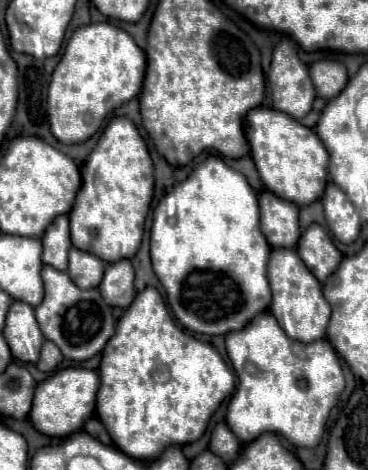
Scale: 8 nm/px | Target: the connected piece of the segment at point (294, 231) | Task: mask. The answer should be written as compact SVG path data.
M271 192L259 194L261 230L273 248L295 248L299 240L299 208L293 202L283 202Z

